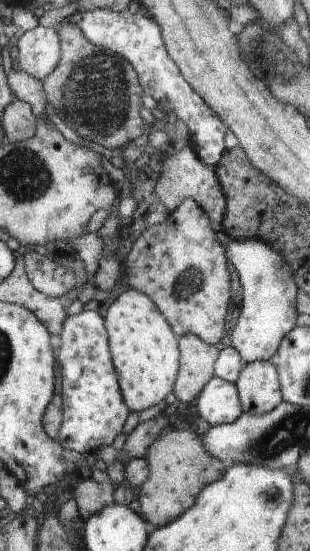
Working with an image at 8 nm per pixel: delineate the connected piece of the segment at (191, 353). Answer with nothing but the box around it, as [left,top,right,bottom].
[176,334,216,402]

